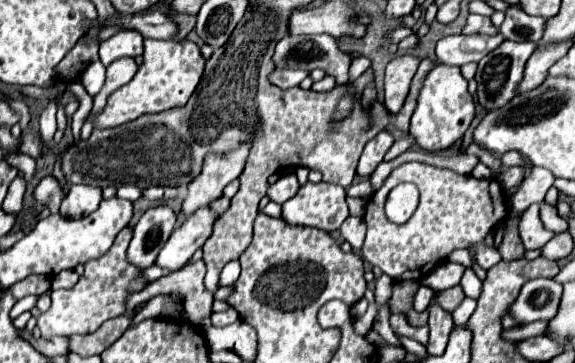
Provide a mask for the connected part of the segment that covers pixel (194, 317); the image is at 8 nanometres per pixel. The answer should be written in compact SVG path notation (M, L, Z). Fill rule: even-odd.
M202 260L184 266L178 272L172 272L156 282L150 282L144 290L130 294L128 298L128 310L132 310L134 306L148 302L150 298L158 296L158 294L172 294L178 292L184 296L184 310L188 314L190 324L200 326L202 318L210 316L210 308L212 308L212 292L208 292L204 288L204 272L206 266L202 264Z

